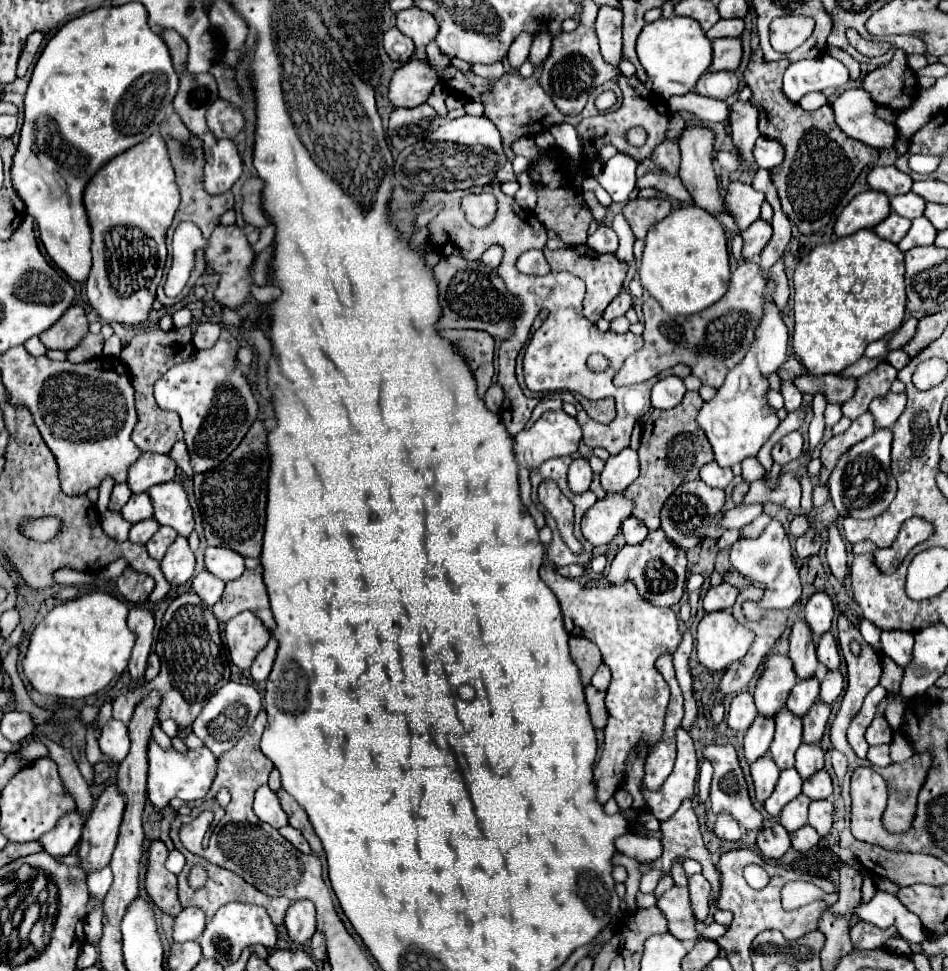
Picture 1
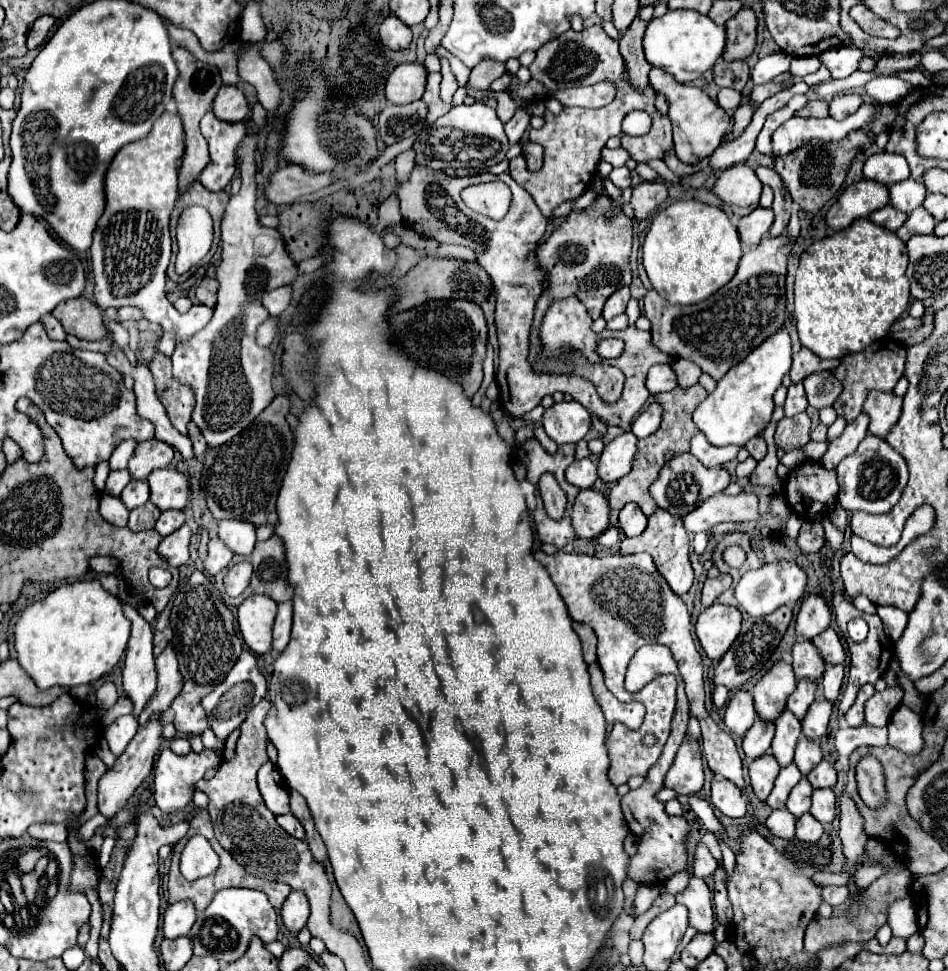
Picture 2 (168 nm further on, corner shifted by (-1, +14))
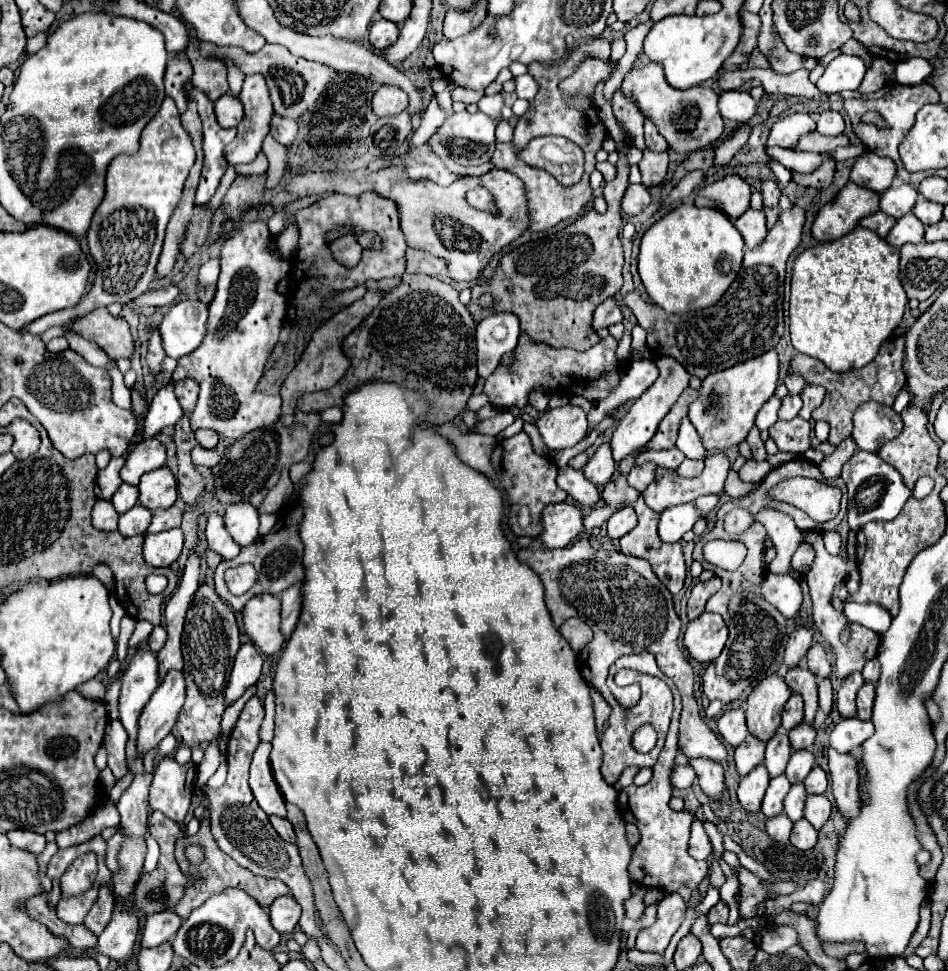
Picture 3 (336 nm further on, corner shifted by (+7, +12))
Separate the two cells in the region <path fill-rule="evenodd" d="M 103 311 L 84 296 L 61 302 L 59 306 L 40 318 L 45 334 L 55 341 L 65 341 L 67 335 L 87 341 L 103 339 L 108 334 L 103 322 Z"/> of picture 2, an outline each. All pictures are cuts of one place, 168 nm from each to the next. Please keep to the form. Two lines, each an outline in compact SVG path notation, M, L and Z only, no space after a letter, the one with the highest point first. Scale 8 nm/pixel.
M84 296L61 302L52 316L60 322L67 335L87 341L103 339L108 334L103 322L103 311Z
M52 313L40 318L39 324L44 327L45 334L47 334L50 339L55 341L65 341L65 337L67 336L66 331L63 330L60 322L52 316Z

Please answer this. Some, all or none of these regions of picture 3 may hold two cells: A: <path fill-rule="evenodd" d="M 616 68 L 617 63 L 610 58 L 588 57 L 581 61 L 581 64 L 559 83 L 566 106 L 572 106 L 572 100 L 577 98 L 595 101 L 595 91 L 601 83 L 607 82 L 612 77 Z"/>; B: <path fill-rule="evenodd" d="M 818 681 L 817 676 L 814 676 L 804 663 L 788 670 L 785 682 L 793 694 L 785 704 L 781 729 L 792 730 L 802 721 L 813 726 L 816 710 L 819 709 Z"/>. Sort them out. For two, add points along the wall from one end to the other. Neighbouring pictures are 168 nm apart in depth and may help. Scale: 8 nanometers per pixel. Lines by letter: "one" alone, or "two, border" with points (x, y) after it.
A: one
B: two, border (793, 693), (798, 694), (802, 700), (803, 720)

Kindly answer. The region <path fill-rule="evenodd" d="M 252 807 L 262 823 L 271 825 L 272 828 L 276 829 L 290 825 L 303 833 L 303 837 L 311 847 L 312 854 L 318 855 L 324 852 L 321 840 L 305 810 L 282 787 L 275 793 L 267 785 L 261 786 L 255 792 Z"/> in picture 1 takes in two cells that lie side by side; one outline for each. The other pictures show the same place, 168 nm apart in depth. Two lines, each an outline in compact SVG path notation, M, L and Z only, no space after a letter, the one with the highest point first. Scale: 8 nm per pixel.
M263 785L258 788L254 795L253 810L259 821L271 825L272 828L280 829L288 825L288 817L285 814L277 793L269 786Z
M282 787L277 791L277 797L285 814L287 814L288 825L303 833L303 837L305 837L309 847L311 847L312 854L318 855L324 852L321 840L317 836L315 829L309 821L305 810L301 808L301 805Z

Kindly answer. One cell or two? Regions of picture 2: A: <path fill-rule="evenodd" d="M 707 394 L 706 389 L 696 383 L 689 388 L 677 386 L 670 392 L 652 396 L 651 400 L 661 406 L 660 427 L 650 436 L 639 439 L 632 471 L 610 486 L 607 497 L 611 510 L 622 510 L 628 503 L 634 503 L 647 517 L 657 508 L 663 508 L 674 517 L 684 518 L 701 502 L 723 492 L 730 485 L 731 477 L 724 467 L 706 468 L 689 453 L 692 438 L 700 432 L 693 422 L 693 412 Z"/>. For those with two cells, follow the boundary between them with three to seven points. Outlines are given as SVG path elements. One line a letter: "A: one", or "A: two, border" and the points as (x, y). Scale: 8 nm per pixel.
A: two, border (688, 453), (676, 455), (659, 472), (651, 484), (649, 489), (651, 498), (659, 507)

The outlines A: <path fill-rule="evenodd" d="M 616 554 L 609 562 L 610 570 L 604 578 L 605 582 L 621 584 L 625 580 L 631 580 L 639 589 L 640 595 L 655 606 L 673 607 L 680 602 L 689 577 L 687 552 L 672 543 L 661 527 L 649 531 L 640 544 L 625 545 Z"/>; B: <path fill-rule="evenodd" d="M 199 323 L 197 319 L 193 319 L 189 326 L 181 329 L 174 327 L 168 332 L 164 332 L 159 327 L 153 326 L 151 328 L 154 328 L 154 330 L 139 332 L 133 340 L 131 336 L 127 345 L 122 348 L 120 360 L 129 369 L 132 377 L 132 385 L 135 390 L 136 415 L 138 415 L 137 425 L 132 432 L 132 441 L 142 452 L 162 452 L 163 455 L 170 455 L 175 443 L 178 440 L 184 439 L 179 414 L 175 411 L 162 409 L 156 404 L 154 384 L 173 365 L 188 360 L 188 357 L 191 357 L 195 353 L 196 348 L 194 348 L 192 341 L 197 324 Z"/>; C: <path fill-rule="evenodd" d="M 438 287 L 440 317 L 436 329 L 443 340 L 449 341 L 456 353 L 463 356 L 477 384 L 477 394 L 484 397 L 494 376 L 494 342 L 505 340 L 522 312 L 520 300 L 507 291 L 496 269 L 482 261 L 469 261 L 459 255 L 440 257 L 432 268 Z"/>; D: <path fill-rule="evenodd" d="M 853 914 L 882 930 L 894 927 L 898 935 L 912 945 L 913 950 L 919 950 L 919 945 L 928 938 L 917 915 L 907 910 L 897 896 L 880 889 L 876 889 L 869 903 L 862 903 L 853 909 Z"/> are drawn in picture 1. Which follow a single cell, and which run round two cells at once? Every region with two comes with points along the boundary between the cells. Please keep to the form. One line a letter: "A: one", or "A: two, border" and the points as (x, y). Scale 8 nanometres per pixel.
A: one
B: one
C: two, border (438, 329), (472, 328), (483, 330), (495, 340)
D: one

